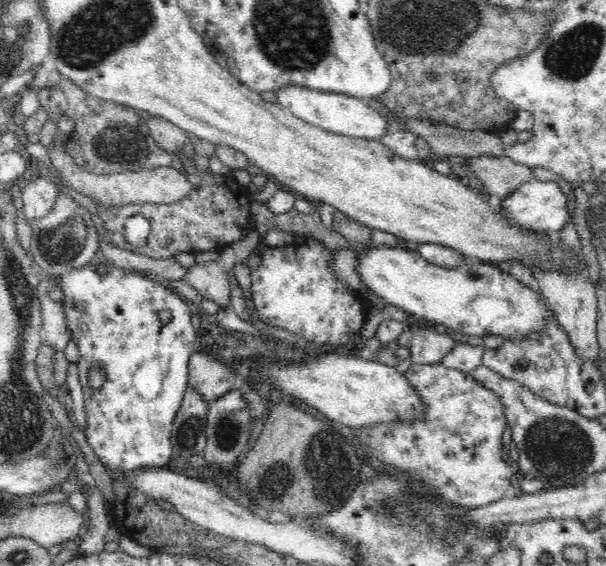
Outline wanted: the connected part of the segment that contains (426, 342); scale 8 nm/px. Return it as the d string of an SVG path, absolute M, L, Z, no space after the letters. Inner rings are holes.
M421 328L413 333L410 360L414 365L440 363L454 343L450 333L439 334L434 328Z

